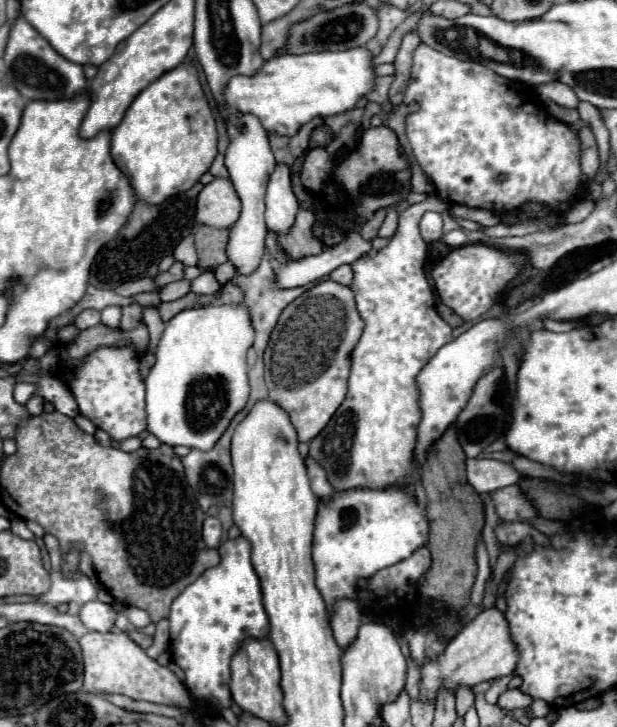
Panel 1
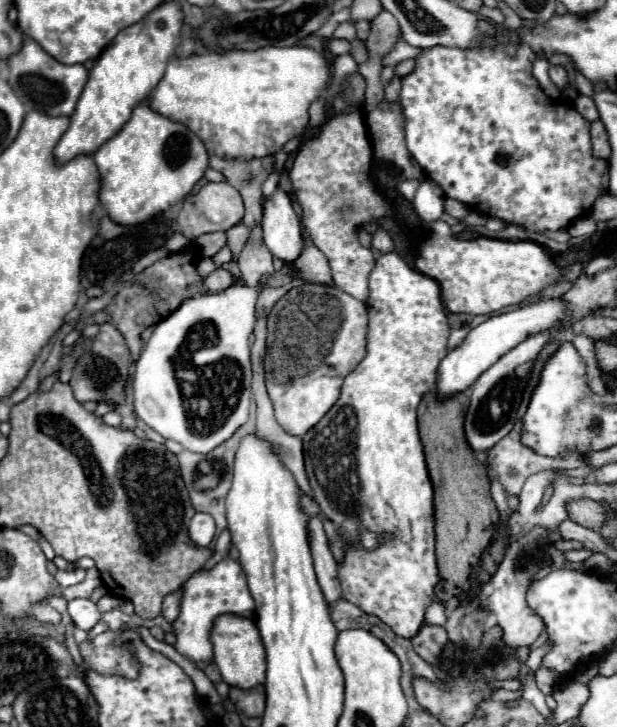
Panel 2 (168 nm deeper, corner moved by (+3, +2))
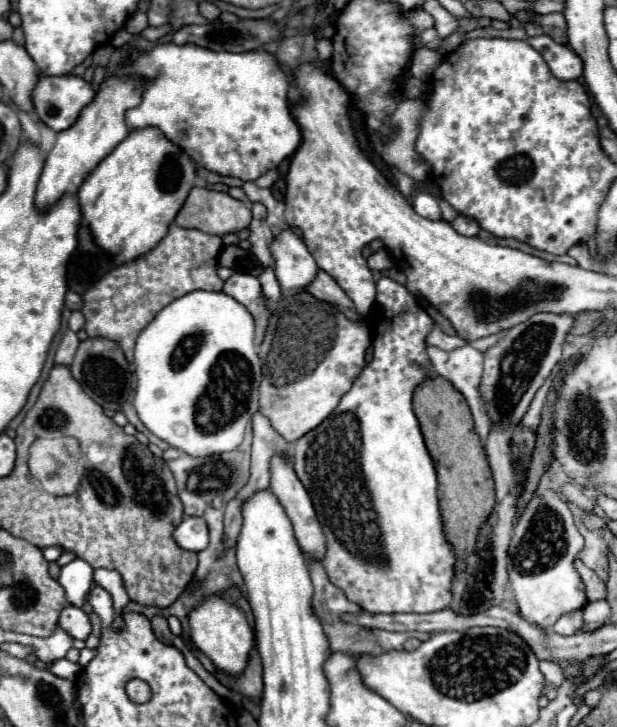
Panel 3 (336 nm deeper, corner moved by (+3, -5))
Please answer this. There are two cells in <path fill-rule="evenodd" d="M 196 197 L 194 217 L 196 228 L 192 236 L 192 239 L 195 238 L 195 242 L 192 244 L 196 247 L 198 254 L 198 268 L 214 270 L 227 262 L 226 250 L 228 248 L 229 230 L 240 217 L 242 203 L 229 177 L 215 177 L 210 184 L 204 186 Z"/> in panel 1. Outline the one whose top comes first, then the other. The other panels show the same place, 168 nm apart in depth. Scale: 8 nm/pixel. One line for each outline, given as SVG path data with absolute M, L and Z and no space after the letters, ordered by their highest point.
M215 177L196 197L196 226L204 225L229 231L240 217L241 199L229 177Z
M204 225L196 226L192 242L198 254L198 268L214 270L227 262L229 231Z

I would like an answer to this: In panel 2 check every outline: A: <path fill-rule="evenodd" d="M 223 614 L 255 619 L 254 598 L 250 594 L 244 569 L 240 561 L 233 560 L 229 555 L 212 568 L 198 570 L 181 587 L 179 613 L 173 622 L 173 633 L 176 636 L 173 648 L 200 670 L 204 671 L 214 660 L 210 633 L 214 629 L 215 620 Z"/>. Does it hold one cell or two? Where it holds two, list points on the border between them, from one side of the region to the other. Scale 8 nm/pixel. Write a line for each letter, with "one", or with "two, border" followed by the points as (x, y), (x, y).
A: one

